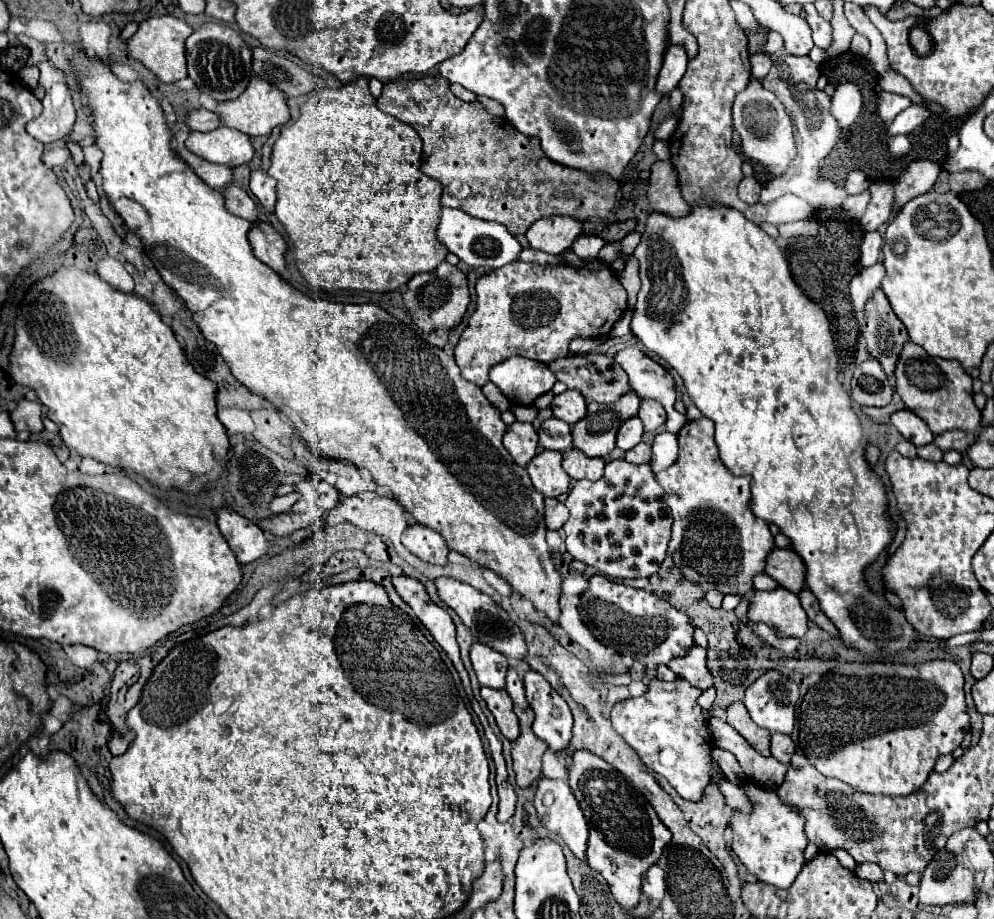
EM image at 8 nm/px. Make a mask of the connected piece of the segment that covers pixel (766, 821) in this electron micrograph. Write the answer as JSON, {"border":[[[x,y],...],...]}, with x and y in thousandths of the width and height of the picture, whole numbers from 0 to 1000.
{"border":[[[748,850],[748,856],[753,867],[759,872],[759,882],[755,887],[736,887],[736,924],[748,939],[748,943],[763,954],[763,959],[779,963],[783,967],[793,967],[809,943],[809,924],[813,917],[813,911],[809,906],[809,891],[801,885],[801,880],[795,880],[795,876],[787,876],[779,859],[765,856],[755,850]]]}

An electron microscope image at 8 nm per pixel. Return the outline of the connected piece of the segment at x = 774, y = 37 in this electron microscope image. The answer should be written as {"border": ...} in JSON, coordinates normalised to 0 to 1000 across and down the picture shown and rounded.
{"border":[[[773,36],[773,40],[771,40],[771,49],[769,49],[769,58],[771,60],[777,60],[777,58],[781,58],[781,55],[785,55],[785,53],[789,53],[789,45],[787,45],[787,40],[783,38],[783,36]]]}

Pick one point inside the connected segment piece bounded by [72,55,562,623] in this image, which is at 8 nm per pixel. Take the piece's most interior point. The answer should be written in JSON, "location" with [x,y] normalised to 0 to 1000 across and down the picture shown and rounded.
{"location":[360,419]}

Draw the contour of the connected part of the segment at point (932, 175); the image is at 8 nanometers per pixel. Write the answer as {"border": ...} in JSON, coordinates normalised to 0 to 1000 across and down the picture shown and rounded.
{"border":[[[922,173],[913,180],[907,193],[903,193],[903,199],[899,199],[899,210],[901,210],[901,221],[899,221],[899,232],[918,214],[924,214],[940,201],[946,180],[938,173]]]}

